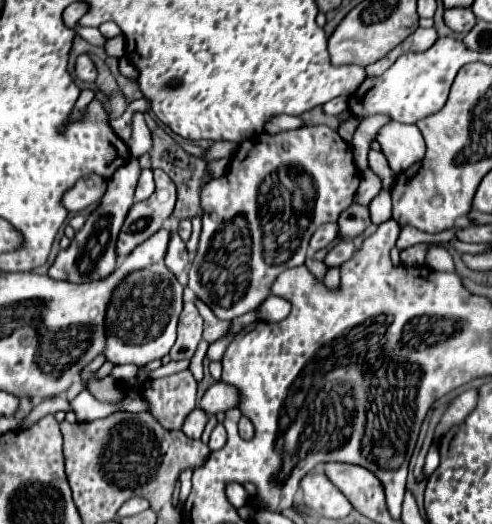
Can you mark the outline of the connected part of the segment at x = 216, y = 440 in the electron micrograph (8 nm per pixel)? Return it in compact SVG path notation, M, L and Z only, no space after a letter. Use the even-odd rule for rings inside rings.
M217 424L215 430L211 432L211 438L209 438L209 450L221 450L223 446L227 444L227 432L225 432L225 426L223 424Z

